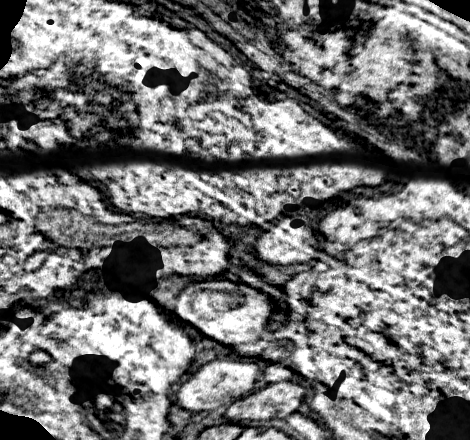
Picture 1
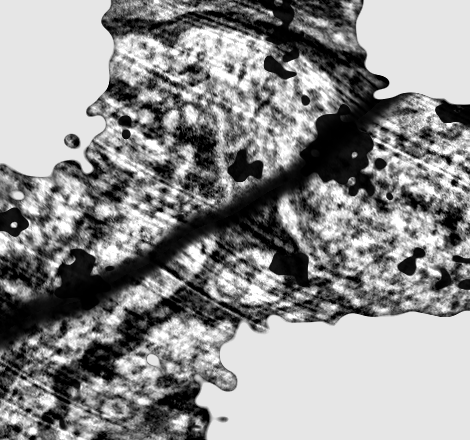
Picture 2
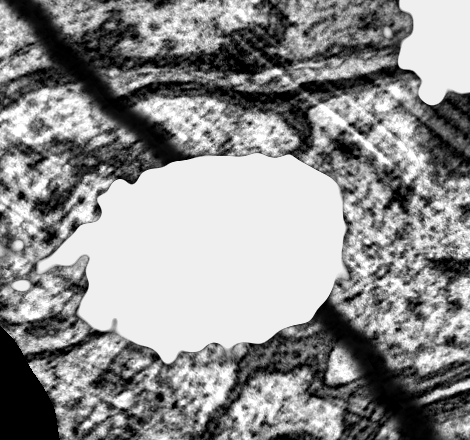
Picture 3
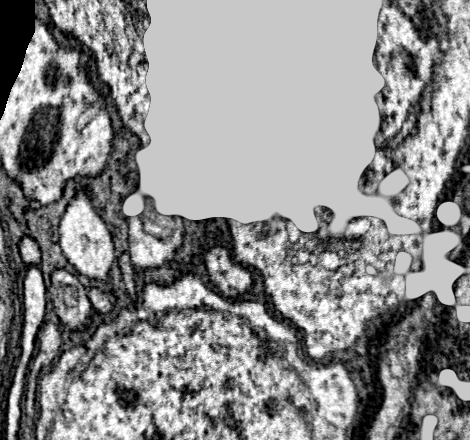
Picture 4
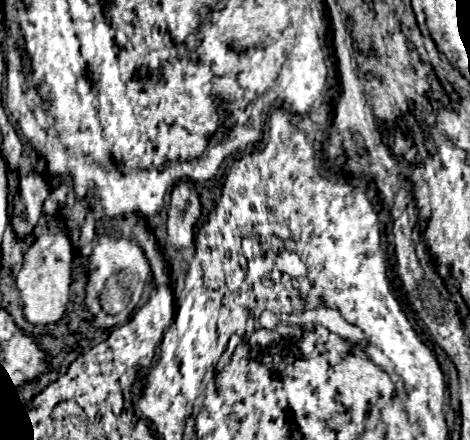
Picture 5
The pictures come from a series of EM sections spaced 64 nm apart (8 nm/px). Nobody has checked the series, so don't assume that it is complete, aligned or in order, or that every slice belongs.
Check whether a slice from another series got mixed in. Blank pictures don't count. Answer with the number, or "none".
none

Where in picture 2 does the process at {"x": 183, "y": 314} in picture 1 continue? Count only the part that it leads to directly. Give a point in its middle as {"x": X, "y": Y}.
{"x": 268, "y": 285}

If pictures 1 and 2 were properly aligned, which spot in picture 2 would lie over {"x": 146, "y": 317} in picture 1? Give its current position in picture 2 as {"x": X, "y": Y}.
{"x": 195, "y": 313}

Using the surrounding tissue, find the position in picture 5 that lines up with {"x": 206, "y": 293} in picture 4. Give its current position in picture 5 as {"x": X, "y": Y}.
{"x": 168, "y": 183}

